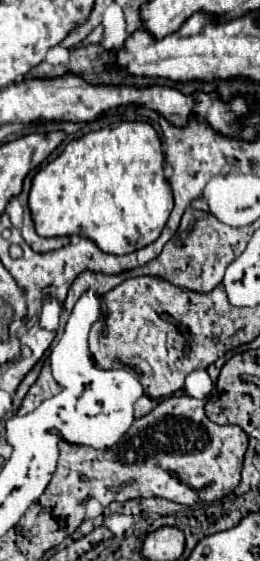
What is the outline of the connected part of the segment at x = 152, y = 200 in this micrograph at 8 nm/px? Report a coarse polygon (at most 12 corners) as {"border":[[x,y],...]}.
{"border":[[155,129],[71,141],[35,177],[41,237],[111,255],[159,239],[173,211]]}

